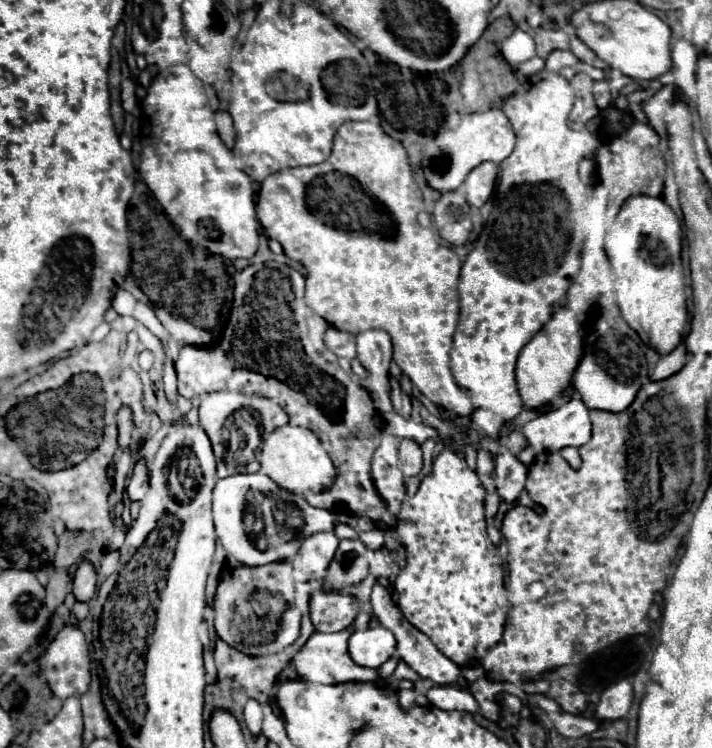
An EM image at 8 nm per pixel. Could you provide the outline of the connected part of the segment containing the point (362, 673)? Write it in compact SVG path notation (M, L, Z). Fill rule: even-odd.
M350 626L336 634L324 634L314 632L310 640L296 652L294 656L294 668L296 672L308 682L308 684L348 684L348 682L376 682L378 674L370 668L354 664L354 660L348 654L348 638L356 630L356 626Z

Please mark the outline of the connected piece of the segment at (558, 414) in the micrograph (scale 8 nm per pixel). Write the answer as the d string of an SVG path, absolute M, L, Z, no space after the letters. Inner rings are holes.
M574 398L528 422L522 432L534 452L558 452L564 446L582 446L590 438L592 424L584 402Z

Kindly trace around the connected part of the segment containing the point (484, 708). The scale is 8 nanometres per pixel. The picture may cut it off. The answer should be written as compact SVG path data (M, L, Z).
M484 700L484 702L480 702L480 704L478 704L478 710L480 710L488 720L498 720L498 716L500 716L500 708L498 708L498 704L496 704L494 700Z

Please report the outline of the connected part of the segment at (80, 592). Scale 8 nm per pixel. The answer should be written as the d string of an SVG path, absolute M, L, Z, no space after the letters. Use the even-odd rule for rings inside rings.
M80 562L80 566L76 568L76 574L72 578L72 594L78 602L88 602L90 598L94 598L96 594L96 582L98 582L98 574L92 568L90 562Z

